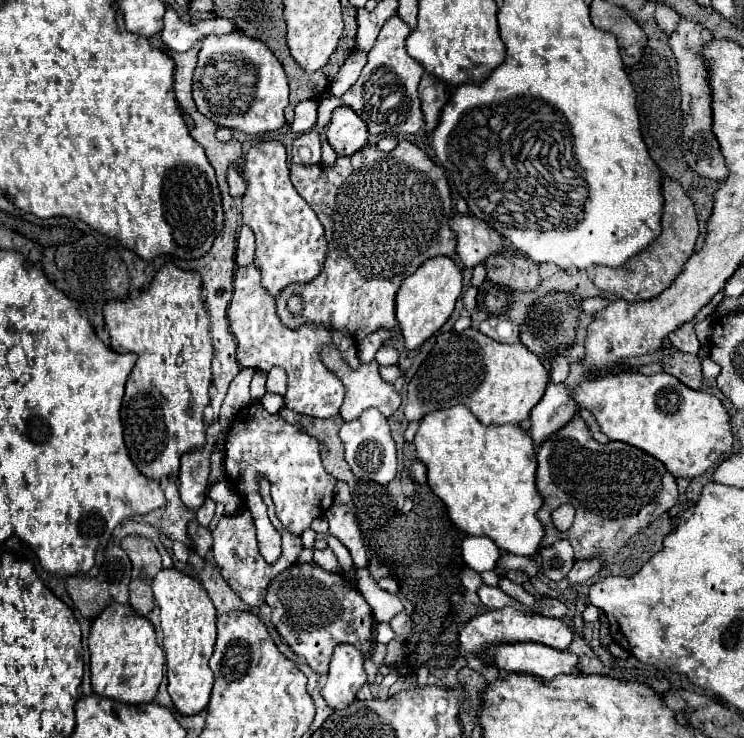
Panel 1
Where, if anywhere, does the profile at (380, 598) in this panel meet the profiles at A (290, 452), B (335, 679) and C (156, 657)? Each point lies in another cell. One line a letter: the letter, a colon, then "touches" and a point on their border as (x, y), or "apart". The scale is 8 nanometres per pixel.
A: apart
B: apart
C: apart

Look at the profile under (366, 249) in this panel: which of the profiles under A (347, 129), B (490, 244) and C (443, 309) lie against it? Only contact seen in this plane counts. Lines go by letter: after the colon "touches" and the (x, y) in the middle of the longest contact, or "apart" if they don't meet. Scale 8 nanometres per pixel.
A: touches (352, 153)
B: touches (453, 233)
C: touches (410, 275)

